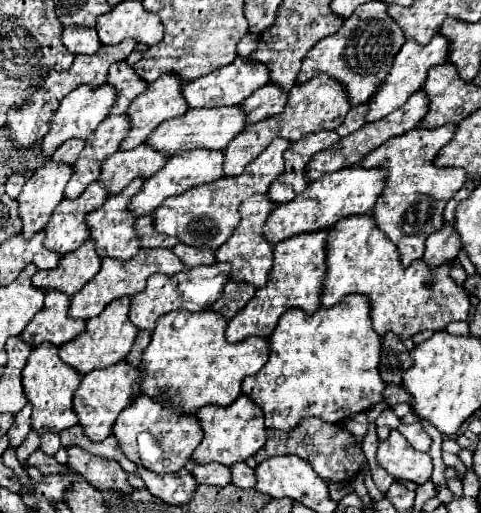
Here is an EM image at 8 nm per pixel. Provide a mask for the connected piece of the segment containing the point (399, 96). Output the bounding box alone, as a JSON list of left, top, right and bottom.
[366,35,448,123]

